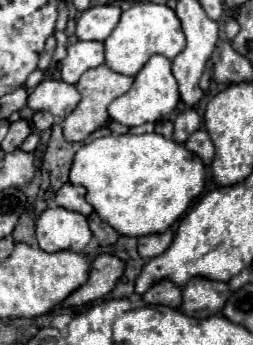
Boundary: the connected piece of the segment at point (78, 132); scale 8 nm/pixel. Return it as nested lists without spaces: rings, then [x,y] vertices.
[[[100,64],[96,68],[90,68],[88,72],[84,72],[84,76],[78,80],[76,88],[78,92],[82,94],[82,100],[80,104],[76,106],[74,112],[68,114],[68,118],[64,120],[64,138],[68,142],[82,142],[86,140],[94,130],[102,128],[106,122],[108,122],[108,106],[112,100],[116,100],[118,96],[126,94],[134,84],[134,78],[132,76],[124,76],[124,74],[118,74],[114,72],[110,66],[106,64]]]

